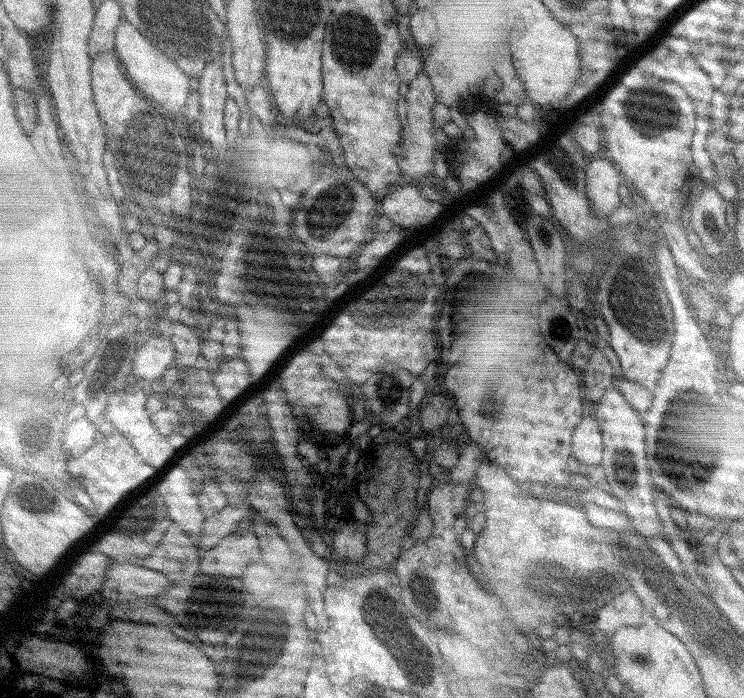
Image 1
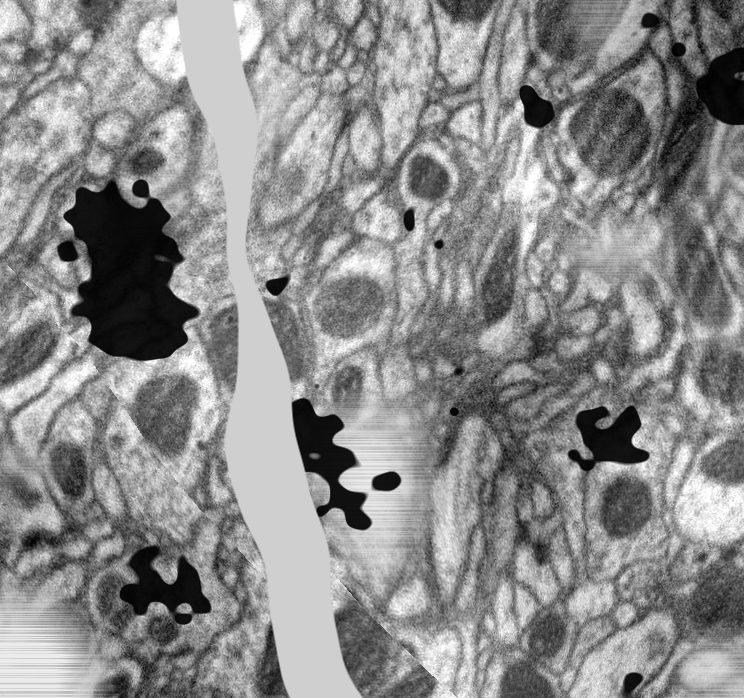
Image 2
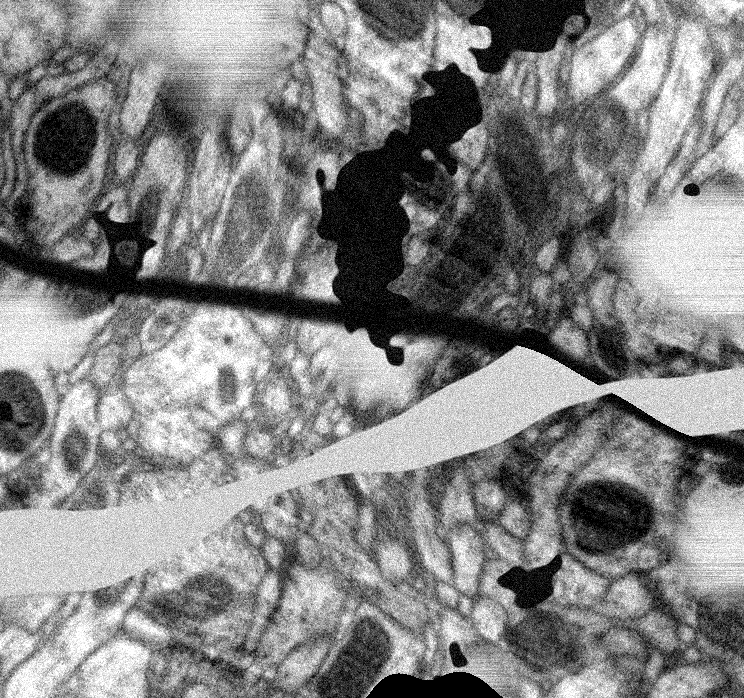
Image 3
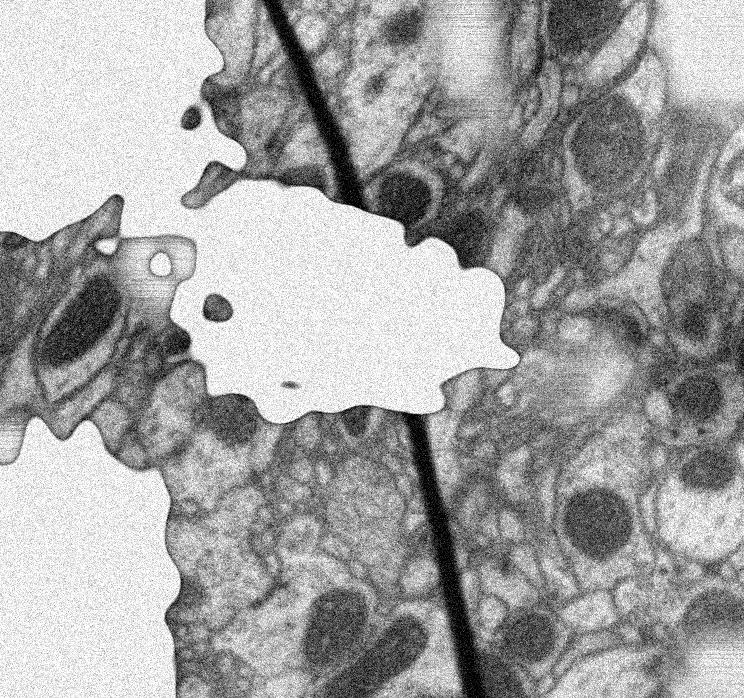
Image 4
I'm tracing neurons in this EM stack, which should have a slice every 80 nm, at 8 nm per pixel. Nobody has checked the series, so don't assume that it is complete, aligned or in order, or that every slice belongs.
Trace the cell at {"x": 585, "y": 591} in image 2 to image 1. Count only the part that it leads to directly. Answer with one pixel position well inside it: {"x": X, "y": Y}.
{"x": 134, "y": 582}

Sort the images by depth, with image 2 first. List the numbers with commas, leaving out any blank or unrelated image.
2, 4, 1, 3

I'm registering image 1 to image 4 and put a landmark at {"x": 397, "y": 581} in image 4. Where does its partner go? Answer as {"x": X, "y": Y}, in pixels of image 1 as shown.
{"x": 375, "y": 558}

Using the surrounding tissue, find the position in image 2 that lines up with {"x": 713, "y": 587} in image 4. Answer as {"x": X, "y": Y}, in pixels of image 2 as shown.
{"x": 718, "y": 566}

